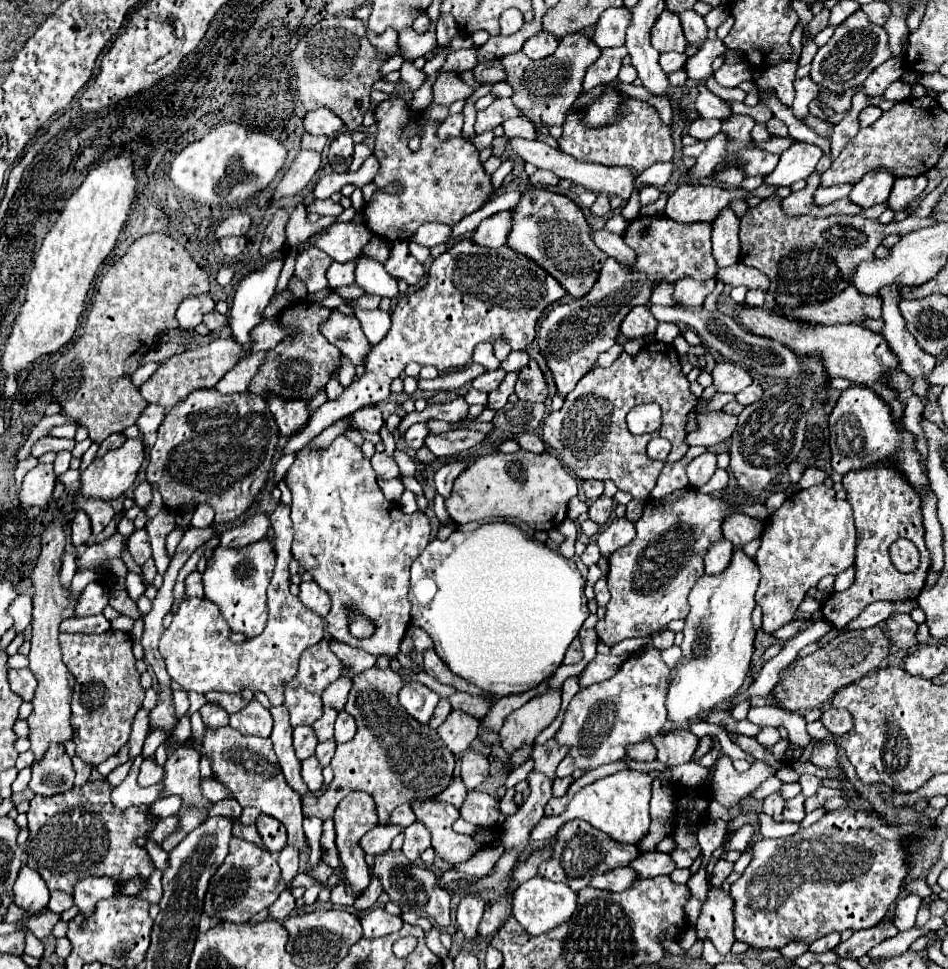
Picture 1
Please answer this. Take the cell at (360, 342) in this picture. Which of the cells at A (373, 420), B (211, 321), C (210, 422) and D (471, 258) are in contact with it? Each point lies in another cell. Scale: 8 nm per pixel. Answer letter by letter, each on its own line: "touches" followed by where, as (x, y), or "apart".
A: apart
B: apart
C: apart
D: touches (369, 353)

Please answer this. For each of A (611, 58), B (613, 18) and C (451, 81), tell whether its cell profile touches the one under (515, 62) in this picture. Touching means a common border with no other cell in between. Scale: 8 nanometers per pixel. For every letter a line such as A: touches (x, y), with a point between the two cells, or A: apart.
A: touches (587, 69)
B: touches (595, 43)
C: apart

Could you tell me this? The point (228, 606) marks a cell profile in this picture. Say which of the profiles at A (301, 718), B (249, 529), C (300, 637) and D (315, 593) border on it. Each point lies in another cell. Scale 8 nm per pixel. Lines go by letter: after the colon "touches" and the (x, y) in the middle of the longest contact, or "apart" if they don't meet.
A: apart
B: touches (240, 547)
C: touches (219, 612)
D: apart

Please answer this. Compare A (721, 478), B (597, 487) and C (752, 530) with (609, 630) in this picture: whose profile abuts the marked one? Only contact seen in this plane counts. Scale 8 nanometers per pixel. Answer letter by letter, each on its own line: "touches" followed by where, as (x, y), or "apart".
A: touches (703, 492)
B: apart
C: touches (723, 523)

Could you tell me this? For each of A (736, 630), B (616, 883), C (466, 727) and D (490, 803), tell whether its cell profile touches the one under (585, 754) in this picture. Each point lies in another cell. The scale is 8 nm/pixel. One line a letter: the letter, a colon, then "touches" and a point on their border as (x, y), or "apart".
A: touches (666, 694)
B: apart
C: apart
D: apart

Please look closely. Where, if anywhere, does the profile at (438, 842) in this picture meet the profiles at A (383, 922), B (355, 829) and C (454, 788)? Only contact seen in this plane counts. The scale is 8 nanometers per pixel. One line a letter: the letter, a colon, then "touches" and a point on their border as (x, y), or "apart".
A: apart
B: apart
C: touches (445, 802)

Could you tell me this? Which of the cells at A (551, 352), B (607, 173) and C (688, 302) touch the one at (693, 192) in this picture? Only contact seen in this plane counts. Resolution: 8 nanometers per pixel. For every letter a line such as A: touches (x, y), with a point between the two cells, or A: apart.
A: touches (686, 222)
B: apart
C: apart

